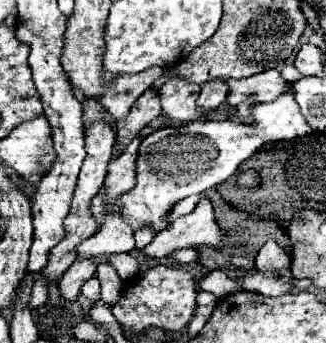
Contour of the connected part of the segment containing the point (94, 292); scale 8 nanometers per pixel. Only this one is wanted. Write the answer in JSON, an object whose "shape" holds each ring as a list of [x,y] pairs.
{"shape":[[[93,276],[91,280],[85,282],[85,286],[81,288],[81,294],[93,302],[97,302],[101,298],[101,286],[99,286],[99,280]]]}

